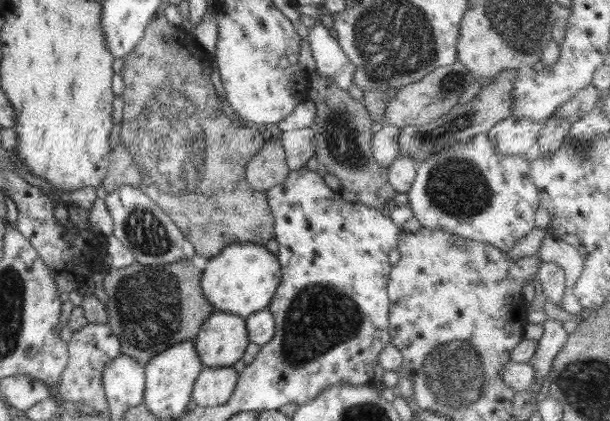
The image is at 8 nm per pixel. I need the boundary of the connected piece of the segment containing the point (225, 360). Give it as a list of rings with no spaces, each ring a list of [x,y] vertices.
[[[214,310],[192,342],[205,367],[228,368],[243,359],[251,341],[245,318]]]

